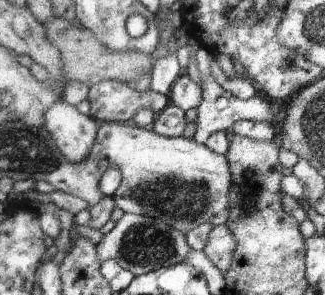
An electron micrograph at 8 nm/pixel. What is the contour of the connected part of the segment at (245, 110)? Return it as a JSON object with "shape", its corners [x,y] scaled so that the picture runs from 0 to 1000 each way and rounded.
{"shape":[[[615,156],[609,180],[603,180],[603,224],[609,244],[615,247],[615,298],[622,308],[622,339],[606,366],[606,390],[600,417],[606,424],[606,444],[597,451],[594,478],[609,488],[634,488],[640,468],[646,468],[658,451],[689,444],[702,447],[702,437],[714,424],[723,424],[735,407],[766,407],[775,414],[822,414],[831,420],[846,420],[858,410],[855,390],[843,386],[837,376],[840,342],[825,332],[775,329],[763,339],[738,339],[711,322],[698,305],[689,305],[671,281],[652,251],[649,224],[655,220],[655,203],[662,186],[655,186],[637,163]]]}

